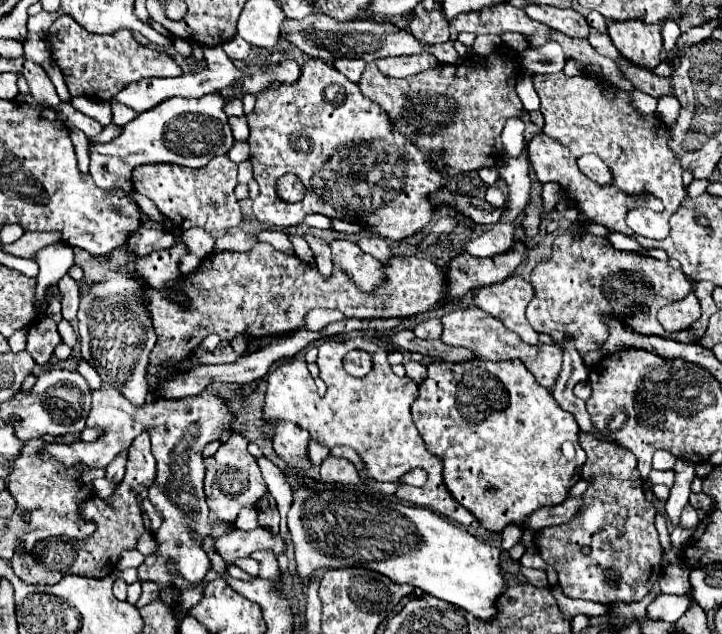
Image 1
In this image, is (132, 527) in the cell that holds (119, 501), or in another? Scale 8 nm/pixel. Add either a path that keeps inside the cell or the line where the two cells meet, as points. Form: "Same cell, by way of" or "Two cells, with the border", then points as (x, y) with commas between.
Same cell, by way of (122, 519)

